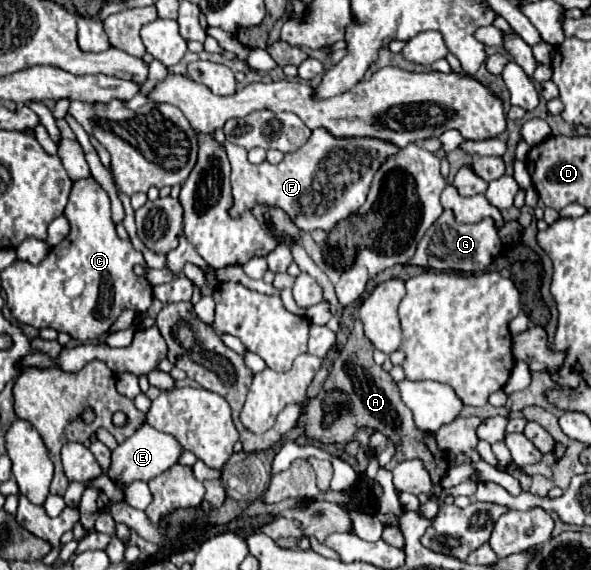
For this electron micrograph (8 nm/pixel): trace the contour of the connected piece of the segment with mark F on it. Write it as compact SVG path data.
M324 128L312 130L310 140L296 152L284 154L280 164L250 164L242 146L226 142L226 154L232 166L232 208L230 216L240 218L244 212L252 212L254 206L282 208L302 232L314 232L322 228L330 232L340 220L356 214L366 202L370 184L378 168L400 148L388 140L376 138L336 138Z

